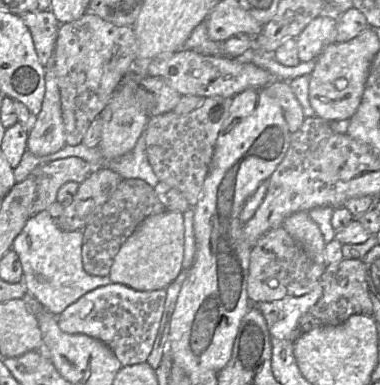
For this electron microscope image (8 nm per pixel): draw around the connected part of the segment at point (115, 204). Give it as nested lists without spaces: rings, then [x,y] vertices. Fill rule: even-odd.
[[[138,178],[122,179],[101,210],[82,230],[82,263],[93,276],[109,276],[114,258],[124,242],[148,216],[161,214],[167,209],[159,201],[154,187]]]

